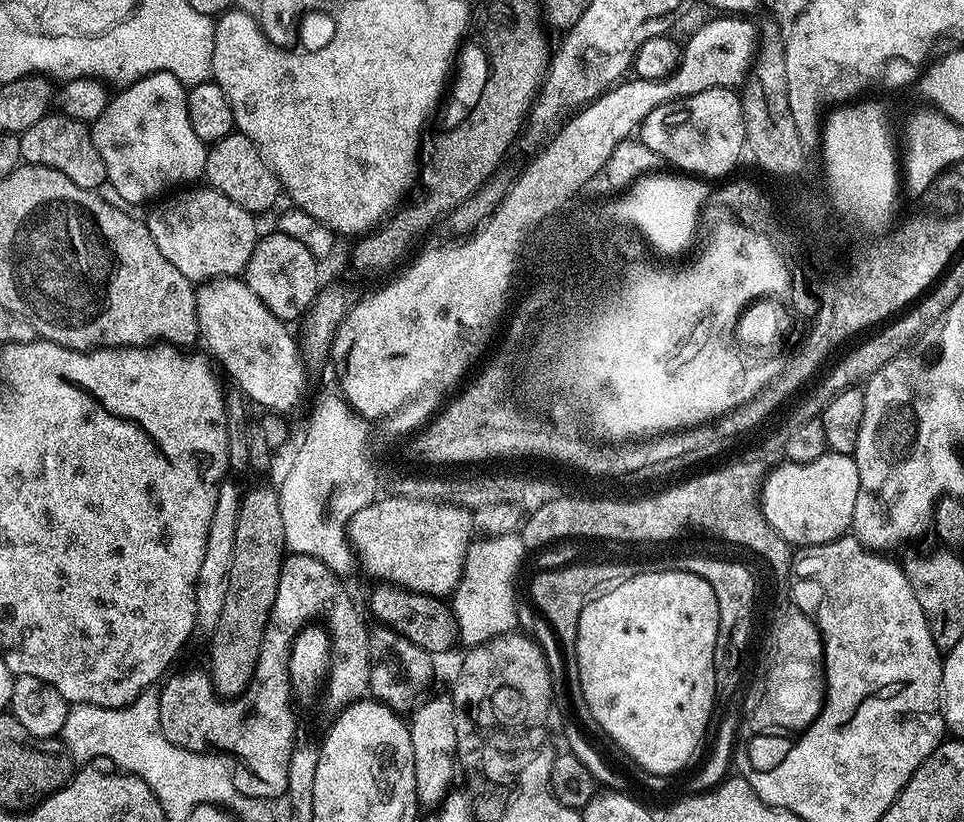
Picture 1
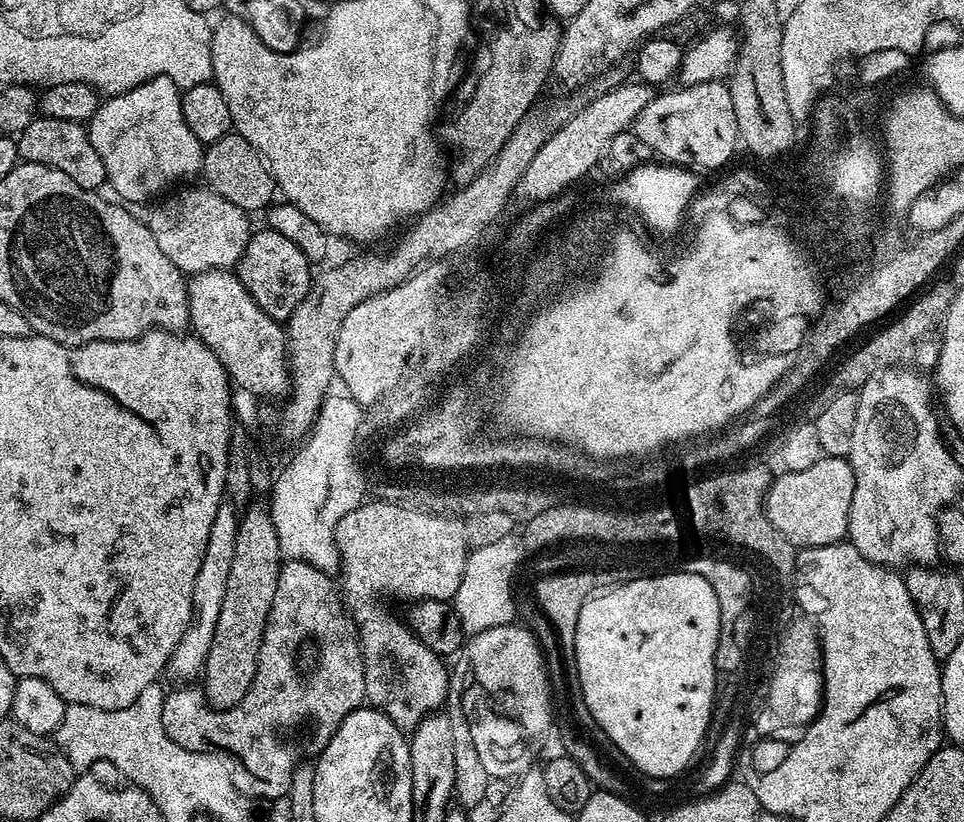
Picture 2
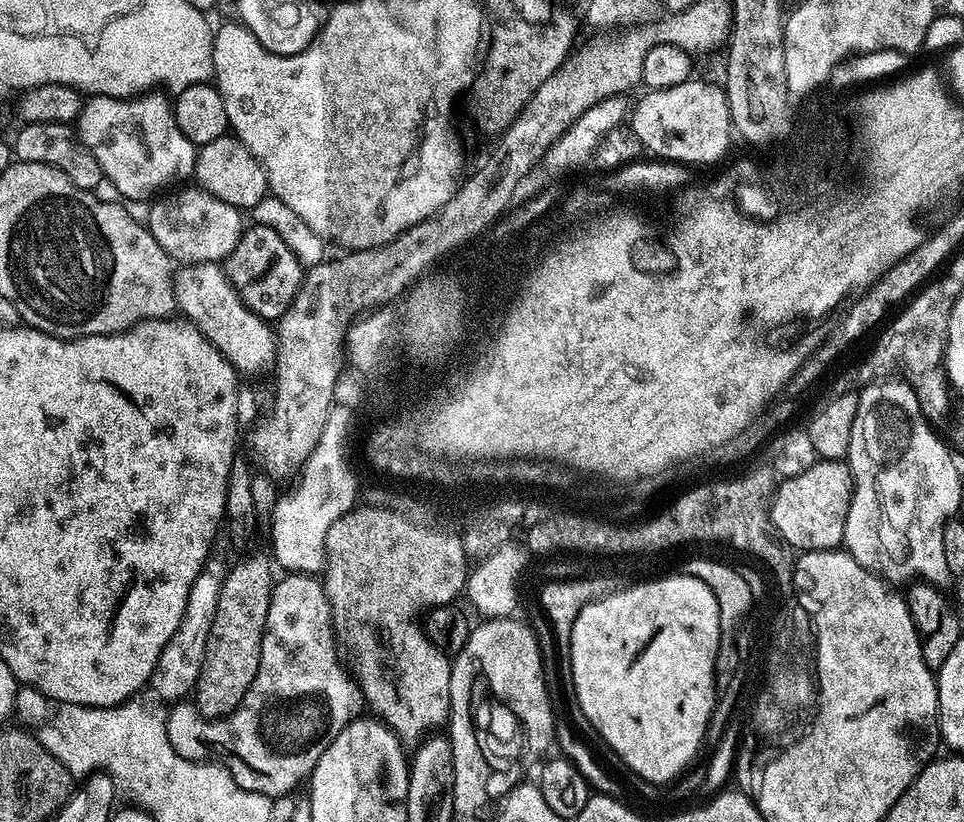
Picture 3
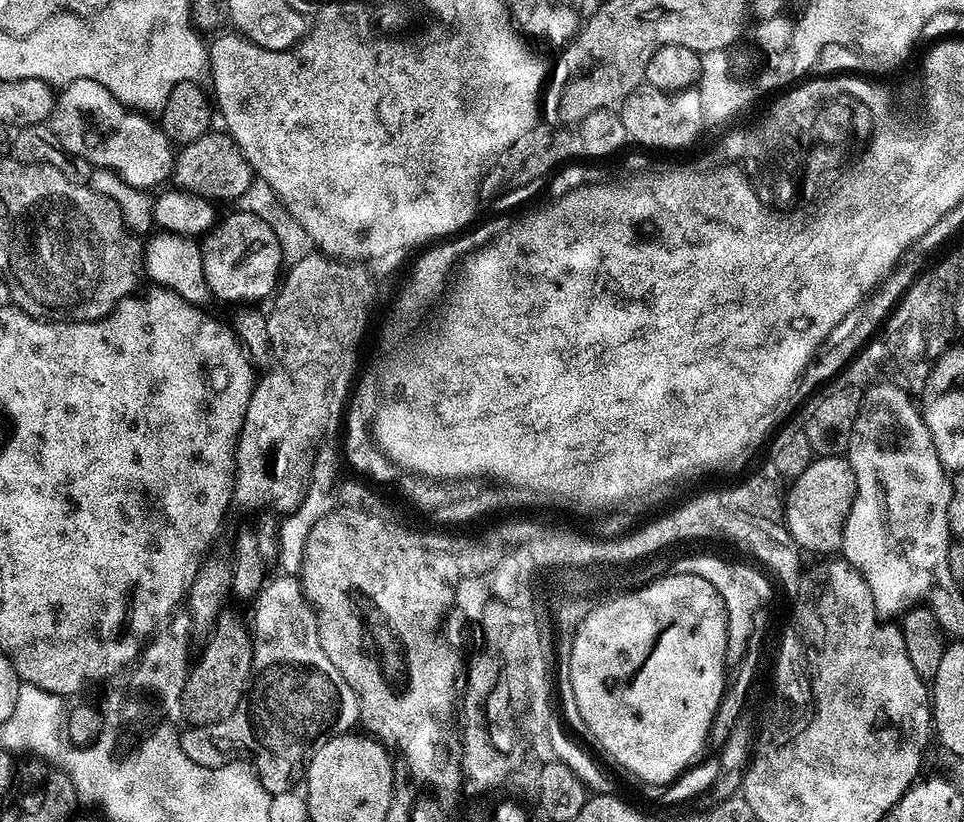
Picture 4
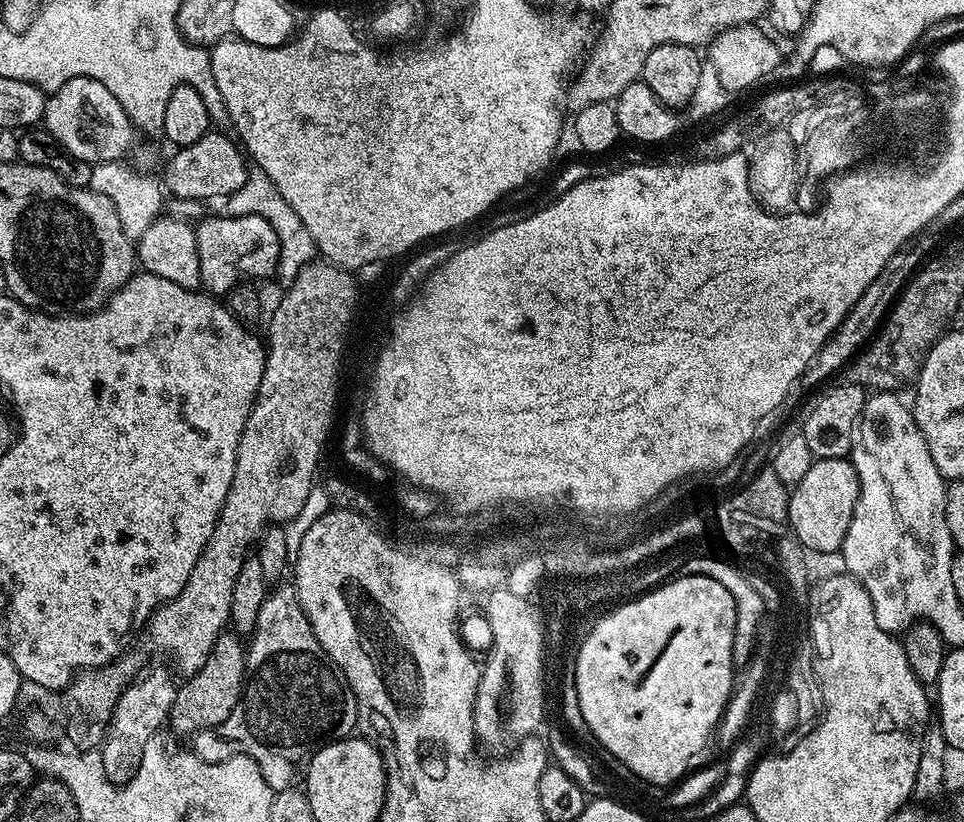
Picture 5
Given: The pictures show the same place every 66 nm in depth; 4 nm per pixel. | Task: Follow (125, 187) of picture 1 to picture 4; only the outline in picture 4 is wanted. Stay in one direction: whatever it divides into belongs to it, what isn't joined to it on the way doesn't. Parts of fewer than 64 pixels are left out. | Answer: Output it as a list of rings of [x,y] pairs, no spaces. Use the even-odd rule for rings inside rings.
[[[76,80],[59,93],[50,127],[67,152],[89,160],[97,169],[115,172],[132,188],[152,190],[155,184],[173,175],[174,145],[160,124],[145,113],[126,108],[122,102],[118,102],[118,98],[114,98],[114,94],[110,94],[110,90],[106,90],[106,86],[98,86],[98,82],[93,80]]]

